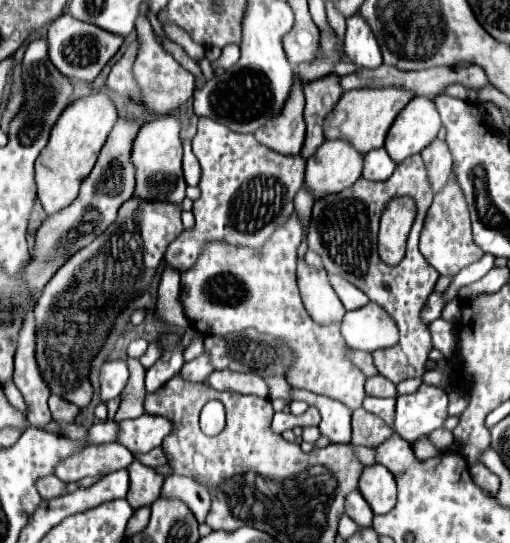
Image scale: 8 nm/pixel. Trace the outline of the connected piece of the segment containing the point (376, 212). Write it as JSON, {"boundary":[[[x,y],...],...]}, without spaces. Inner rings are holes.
{"boundary":[[[414,154],[400,162],[396,172],[384,182],[370,182],[366,178],[360,178],[352,188],[318,198],[314,202],[308,224],[308,248],[322,258],[326,272],[338,274],[344,280],[358,286],[372,302],[382,306],[394,318],[400,330],[398,344],[386,350],[376,350],[372,354],[376,370],[394,384],[406,378],[422,378],[422,374],[426,372],[424,364],[428,360],[428,352],[432,350],[430,332],[428,326],[420,320],[420,310],[424,308],[426,298],[430,296],[440,274],[426,262],[426,258],[418,250],[420,230],[430,204],[432,192],[428,190],[426,168],[422,156]],[[394,196],[412,196],[418,206],[418,214],[416,224],[410,230],[406,258],[402,258],[398,266],[388,266],[378,256],[378,220],[382,214],[382,206]]]}

